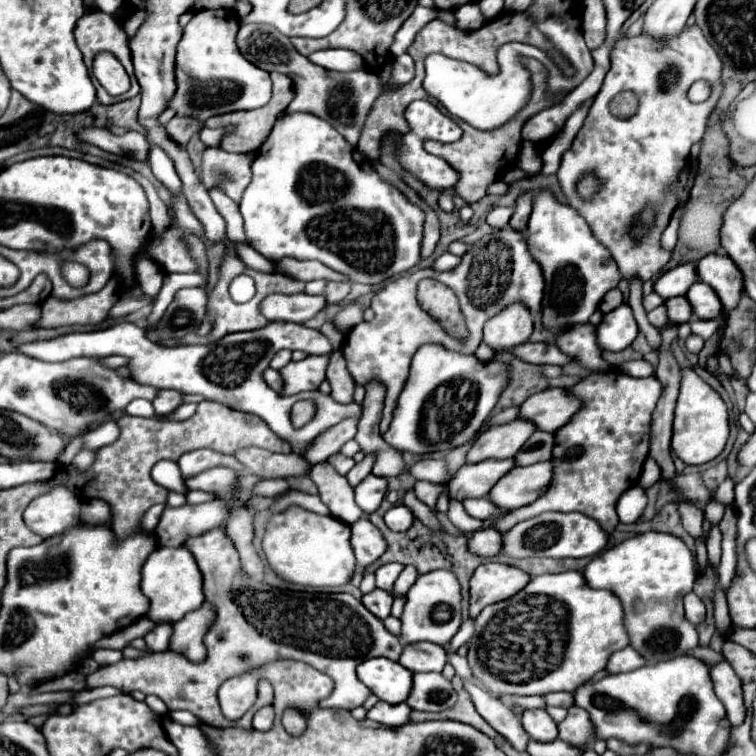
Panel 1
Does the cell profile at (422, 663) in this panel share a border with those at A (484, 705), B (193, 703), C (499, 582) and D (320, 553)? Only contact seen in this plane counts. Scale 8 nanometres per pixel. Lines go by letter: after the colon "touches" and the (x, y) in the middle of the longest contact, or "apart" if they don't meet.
A: apart
B: touches (401, 652)
C: apart
D: apart

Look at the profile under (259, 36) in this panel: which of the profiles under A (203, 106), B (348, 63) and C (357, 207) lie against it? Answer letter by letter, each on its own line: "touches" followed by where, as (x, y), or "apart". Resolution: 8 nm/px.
A: touches (245, 57)
B: touches (331, 69)
C: touches (327, 121)

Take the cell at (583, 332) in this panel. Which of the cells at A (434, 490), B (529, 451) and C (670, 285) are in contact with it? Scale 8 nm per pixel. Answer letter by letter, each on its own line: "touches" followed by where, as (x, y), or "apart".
A: apart
B: apart
C: apart

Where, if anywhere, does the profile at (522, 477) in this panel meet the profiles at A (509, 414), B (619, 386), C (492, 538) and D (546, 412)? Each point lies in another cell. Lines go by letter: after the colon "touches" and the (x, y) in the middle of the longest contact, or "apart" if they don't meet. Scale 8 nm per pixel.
A: apart
B: touches (542, 495)
C: apart
D: apart

